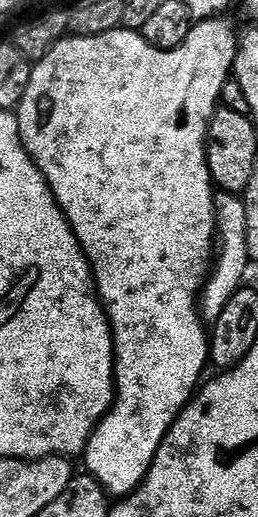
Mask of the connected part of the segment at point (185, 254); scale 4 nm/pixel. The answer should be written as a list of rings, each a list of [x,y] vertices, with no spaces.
[[[223,16],[196,21],[189,32],[189,40],[172,50],[153,48],[143,38],[142,33],[126,28],[110,30],[97,36],[64,36],[45,57],[32,65],[29,88],[25,88],[25,96],[17,111],[23,147],[27,150],[27,155],[35,161],[35,166],[43,174],[47,185],[51,187],[57,204],[63,209],[63,215],[67,217],[72,232],[77,236],[83,255],[91,266],[92,274],[95,275],[95,293],[99,295],[99,301],[103,303],[103,310],[107,314],[107,321],[111,323],[111,338],[115,342],[115,403],[111,406],[111,411],[97,424],[86,450],[81,455],[81,461],[87,465],[84,466],[86,473],[94,476],[108,495],[119,500],[132,494],[145,480],[157,456],[157,448],[161,448],[179,413],[195,397],[197,387],[204,377],[203,369],[208,369],[209,366],[209,334],[201,317],[201,291],[209,277],[213,255],[217,250],[217,187],[211,181],[207,163],[207,125],[220,105],[223,85],[232,77],[238,47],[239,34]]]

